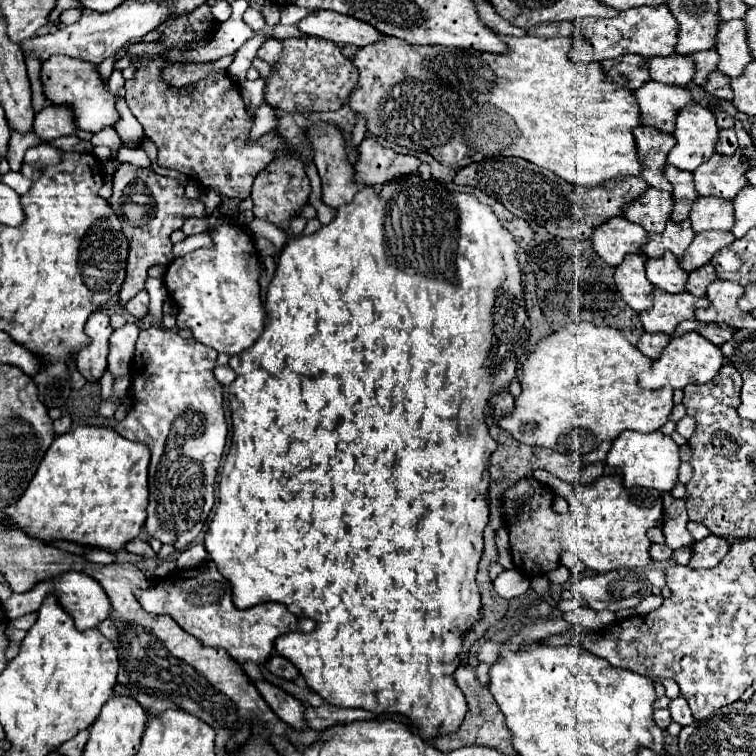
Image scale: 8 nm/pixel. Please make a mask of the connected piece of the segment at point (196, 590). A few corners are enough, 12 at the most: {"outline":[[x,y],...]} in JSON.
{"outline":[[214,561],[134,591],[236,663],[316,623],[282,603],[238,609]]}

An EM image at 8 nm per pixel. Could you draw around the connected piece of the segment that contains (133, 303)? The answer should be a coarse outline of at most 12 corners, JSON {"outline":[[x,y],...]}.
{"outline":[[142,289],[126,303],[134,317],[146,315],[148,291]]}

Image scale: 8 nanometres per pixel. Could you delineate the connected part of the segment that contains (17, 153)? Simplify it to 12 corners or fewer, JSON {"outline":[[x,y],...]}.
{"outline":[[12,129],[6,159],[12,171],[20,171],[26,149],[40,145],[36,131]]}

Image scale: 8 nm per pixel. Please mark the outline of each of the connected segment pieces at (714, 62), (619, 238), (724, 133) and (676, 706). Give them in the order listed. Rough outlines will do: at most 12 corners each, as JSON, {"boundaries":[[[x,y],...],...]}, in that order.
{"boundaries":[[[698,51],[694,83],[704,85],[718,67],[716,51]],[[624,217],[610,219],[590,239],[612,267],[642,255],[648,233]],[[734,129],[720,131],[716,153],[732,155],[738,149]],[[682,695],[672,699],[668,709],[680,725],[694,721]]]}

